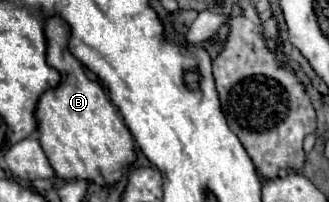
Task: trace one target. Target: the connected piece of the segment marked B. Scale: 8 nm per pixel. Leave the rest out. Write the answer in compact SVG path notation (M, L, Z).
M49 16L43 30L47 38L47 64L55 68L63 80L59 86L45 90L35 106L41 148L57 176L111 186L121 178L123 166L135 162L133 136L103 86L89 80L81 62L69 52L69 24L61 16Z

